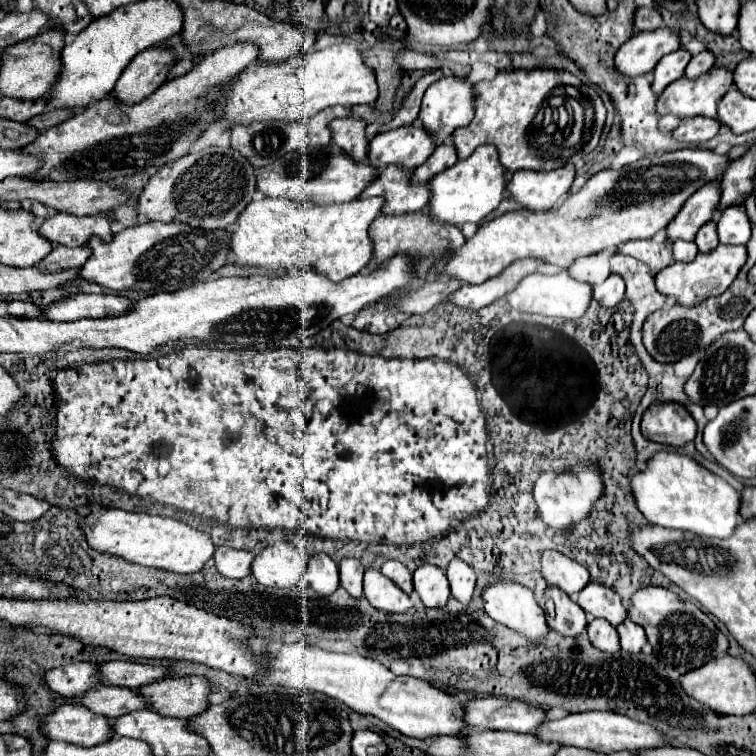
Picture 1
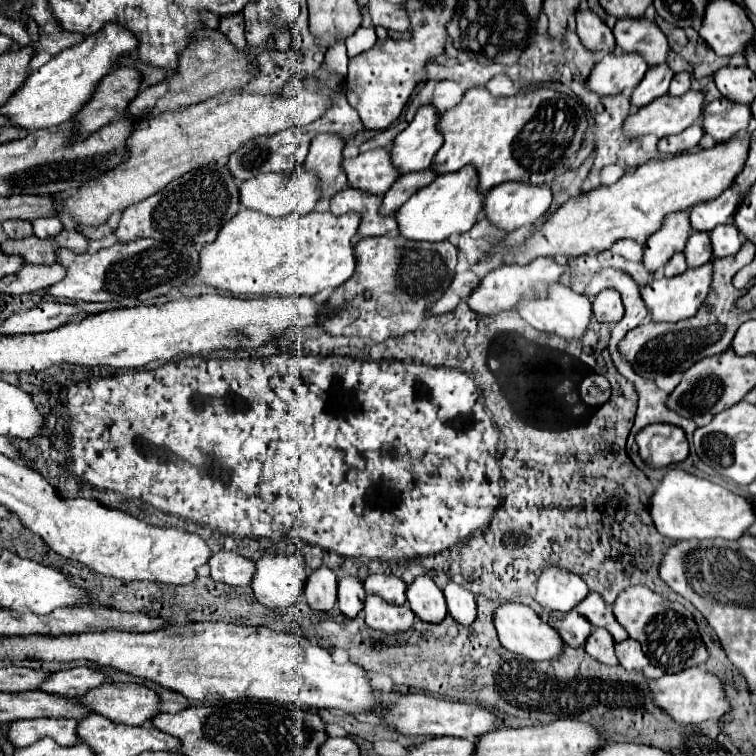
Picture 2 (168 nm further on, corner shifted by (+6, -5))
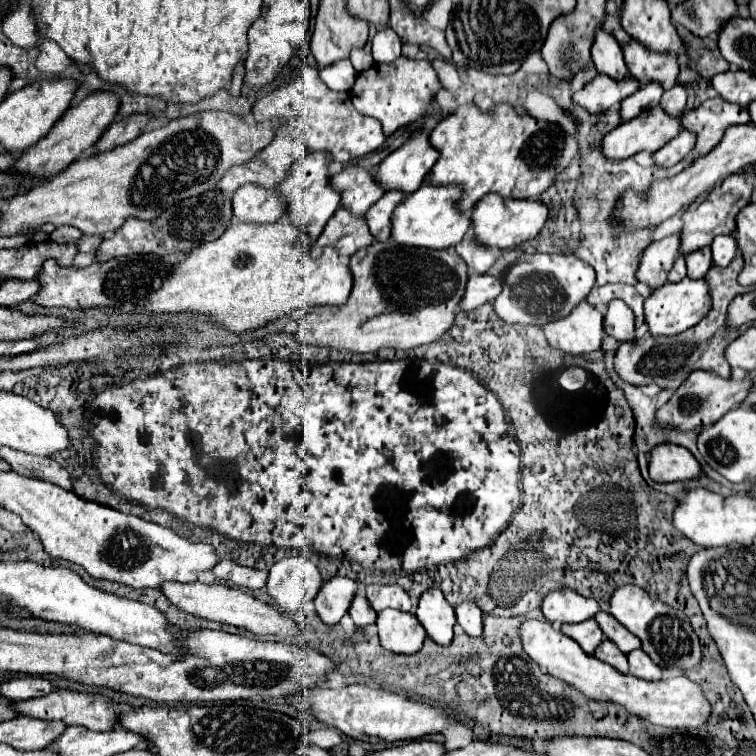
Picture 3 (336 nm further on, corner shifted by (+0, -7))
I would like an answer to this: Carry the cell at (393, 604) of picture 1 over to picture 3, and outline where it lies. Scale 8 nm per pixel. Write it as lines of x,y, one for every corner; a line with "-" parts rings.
384,609
376,619
380,645
396,655
414,655
420,651
426,631
412,613
402,613
396,609

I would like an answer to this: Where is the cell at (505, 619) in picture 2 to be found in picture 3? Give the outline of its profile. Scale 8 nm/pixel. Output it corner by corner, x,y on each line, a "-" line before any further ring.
528,619
520,625
520,639
524,645
524,651
540,665
542,671
548,675
562,679
564,683
576,687
582,695
588,695
588,699
596,701
610,701
622,705
628,713
650,721
652,725
662,727
700,727
708,721
712,713
712,705
704,697
698,683
692,683
688,677
672,677
672,679
660,679
660,681
644,681
634,675
620,675
614,671
614,667
608,667
606,663
598,661
596,657
588,657
580,645
574,643
574,639
568,639
558,625
552,625
548,621

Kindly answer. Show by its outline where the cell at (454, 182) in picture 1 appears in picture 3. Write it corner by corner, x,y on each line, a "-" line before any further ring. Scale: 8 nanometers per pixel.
422,185
412,195
406,195
404,201
396,207
392,213
392,235
400,245
408,247
426,247
426,249
448,249
462,241
466,231
470,229
470,219
460,213
454,203
460,199
462,189
460,187
434,187
434,185

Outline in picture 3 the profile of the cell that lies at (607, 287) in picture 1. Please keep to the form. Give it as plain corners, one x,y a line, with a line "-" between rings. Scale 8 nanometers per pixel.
612,301
608,307
608,313
604,317
604,331
614,337
616,341
628,341
634,343
634,313
624,301

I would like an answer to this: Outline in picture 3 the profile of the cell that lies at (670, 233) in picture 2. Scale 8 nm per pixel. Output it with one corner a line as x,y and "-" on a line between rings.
670,235
660,241
652,241
642,257
640,257
640,267
636,271
636,279
640,283
646,283
650,289
658,289
666,283
666,275
674,265
674,259
678,257
680,249
680,237

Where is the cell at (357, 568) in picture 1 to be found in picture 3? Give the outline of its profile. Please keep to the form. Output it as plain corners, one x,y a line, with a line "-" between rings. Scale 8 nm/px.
358,593
358,595
354,597
352,607
350,607
348,613
350,613
350,617
354,619
354,623
356,623
360,629
364,629
364,627
368,627
368,625
372,625
372,623
376,621
376,611
372,611
372,607
370,607
368,599
364,597
364,593

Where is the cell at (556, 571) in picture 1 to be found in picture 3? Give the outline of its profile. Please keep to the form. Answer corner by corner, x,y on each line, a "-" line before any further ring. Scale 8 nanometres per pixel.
556,589
542,603
542,613
550,623
582,623
598,611
600,605
594,599
582,597
572,589

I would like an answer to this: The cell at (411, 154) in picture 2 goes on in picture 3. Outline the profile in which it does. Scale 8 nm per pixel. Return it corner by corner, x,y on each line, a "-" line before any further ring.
422,133
418,139
408,139
398,151
390,153
374,173
374,179
380,181
384,191
402,191
406,195
414,193
426,173
438,159
438,151
430,145
428,133

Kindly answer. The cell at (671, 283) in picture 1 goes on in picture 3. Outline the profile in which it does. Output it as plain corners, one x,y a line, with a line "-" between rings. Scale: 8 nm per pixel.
684,277
680,283
664,283
644,301
644,317
648,323
650,335
678,335
696,323
700,323
710,311
712,301
708,295
708,285
704,279

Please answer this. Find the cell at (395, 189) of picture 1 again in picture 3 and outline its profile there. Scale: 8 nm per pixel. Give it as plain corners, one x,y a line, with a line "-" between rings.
340,207
330,221
326,223
322,235
318,237
318,241
312,247
312,259
316,259
320,255
320,251
324,247
336,247
336,251
340,251
340,255
350,257
354,255
358,249
368,247
372,243
372,235
368,231
368,225
364,221
364,217
352,217
344,207

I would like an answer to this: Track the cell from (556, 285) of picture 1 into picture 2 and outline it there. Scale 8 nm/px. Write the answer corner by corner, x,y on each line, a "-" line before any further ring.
560,283
548,285
548,297
544,297
544,299
536,297
536,299
520,301
516,305
516,311
534,329
544,331
544,333
556,333
556,335
560,335
564,339
580,339
584,335
584,331
586,331
586,325
588,325
590,317
592,317
592,307
590,307
588,297
586,295
578,295
570,287
560,285

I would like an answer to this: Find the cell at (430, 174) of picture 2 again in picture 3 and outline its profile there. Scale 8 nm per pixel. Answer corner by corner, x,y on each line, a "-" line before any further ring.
388,191
382,195
382,199
378,199
376,205
372,205
366,213
364,213
364,219
368,223
368,229
372,231
372,237
376,241
388,241
390,237
390,229
392,229
392,223
390,223
390,217
392,217
392,211
394,207
404,199
406,195
402,195
400,191

